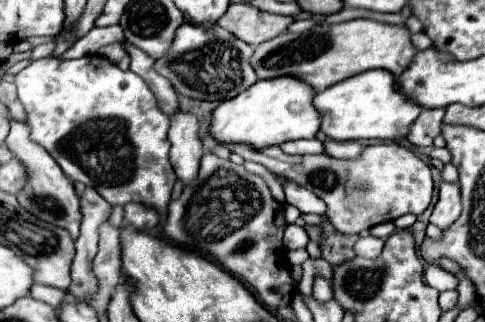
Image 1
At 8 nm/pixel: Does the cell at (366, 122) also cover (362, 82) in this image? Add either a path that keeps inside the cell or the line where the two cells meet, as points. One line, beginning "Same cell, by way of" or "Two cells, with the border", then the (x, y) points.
Same cell, by way of (362, 100)

